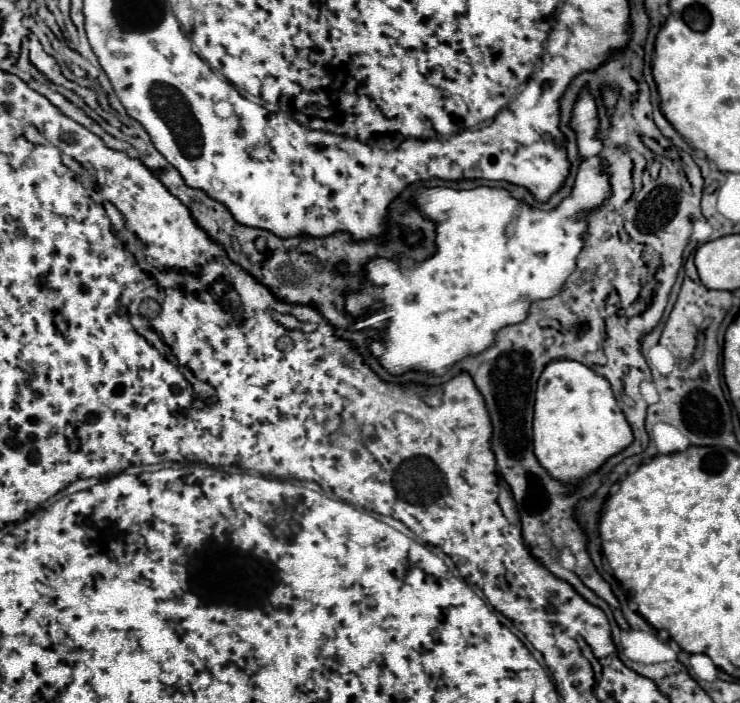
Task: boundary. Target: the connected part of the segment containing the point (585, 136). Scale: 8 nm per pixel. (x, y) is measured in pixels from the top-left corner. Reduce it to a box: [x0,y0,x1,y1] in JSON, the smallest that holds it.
[343,88,611,376]

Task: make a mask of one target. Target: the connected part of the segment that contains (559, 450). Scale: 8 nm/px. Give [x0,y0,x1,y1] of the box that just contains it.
[533,360,631,486]

